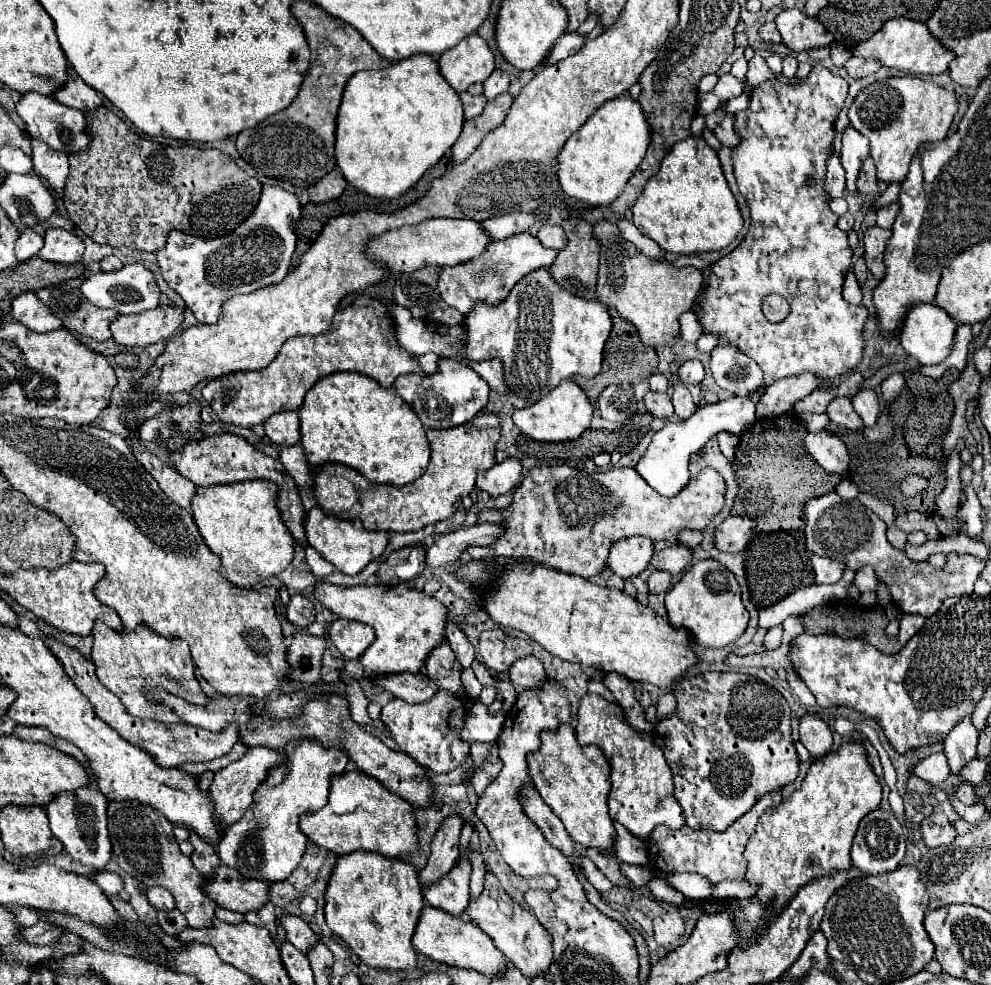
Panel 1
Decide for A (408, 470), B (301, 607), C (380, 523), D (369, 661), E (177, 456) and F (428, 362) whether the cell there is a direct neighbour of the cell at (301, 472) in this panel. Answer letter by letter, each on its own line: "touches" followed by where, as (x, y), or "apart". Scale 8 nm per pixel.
A: touches (305, 456)
B: apart
C: touches (314, 477)
D: apart
E: touches (288, 472)
F: apart

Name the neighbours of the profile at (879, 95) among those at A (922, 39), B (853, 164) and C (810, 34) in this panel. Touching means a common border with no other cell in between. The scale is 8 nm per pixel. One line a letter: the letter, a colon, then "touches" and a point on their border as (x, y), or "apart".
A: touches (914, 75)
B: touches (862, 135)
C: apart

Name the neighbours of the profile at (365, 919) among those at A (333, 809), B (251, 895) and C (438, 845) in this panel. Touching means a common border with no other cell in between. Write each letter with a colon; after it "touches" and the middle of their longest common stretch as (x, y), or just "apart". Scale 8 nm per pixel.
A: touches (371, 852)
B: apart
C: touches (419, 881)

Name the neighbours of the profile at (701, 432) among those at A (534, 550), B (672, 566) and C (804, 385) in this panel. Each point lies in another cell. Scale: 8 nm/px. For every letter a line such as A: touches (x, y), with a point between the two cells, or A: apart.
A: touches (655, 490)
B: apart
C: touches (756, 404)

